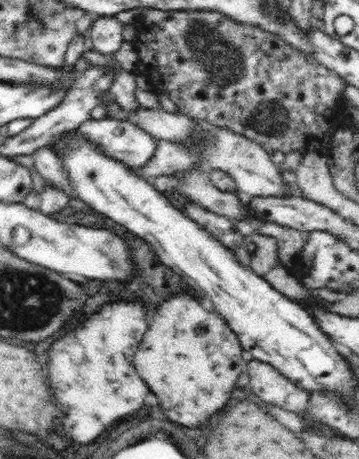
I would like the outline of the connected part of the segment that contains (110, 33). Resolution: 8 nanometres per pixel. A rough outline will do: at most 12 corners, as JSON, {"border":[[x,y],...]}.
{"border":[[114,16],[94,18],[84,33],[94,51],[112,56],[125,26]]}

